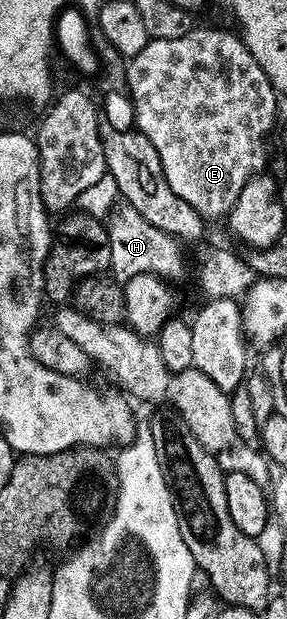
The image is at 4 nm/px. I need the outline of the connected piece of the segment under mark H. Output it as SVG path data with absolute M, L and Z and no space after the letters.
M120 202L107 221L108 239L110 241L110 274L120 283L126 283L135 276L158 275L168 282L179 280L185 273L185 259L181 253L180 240L175 239L164 230L150 225L145 217L129 206Z

